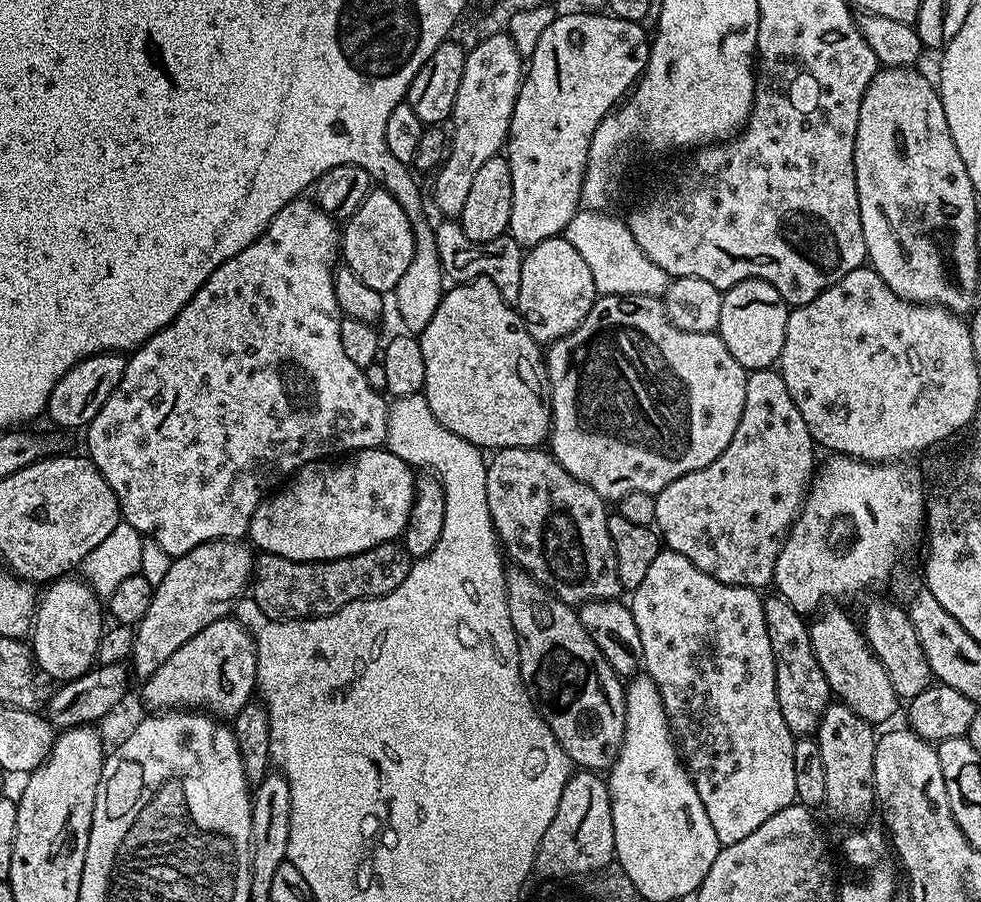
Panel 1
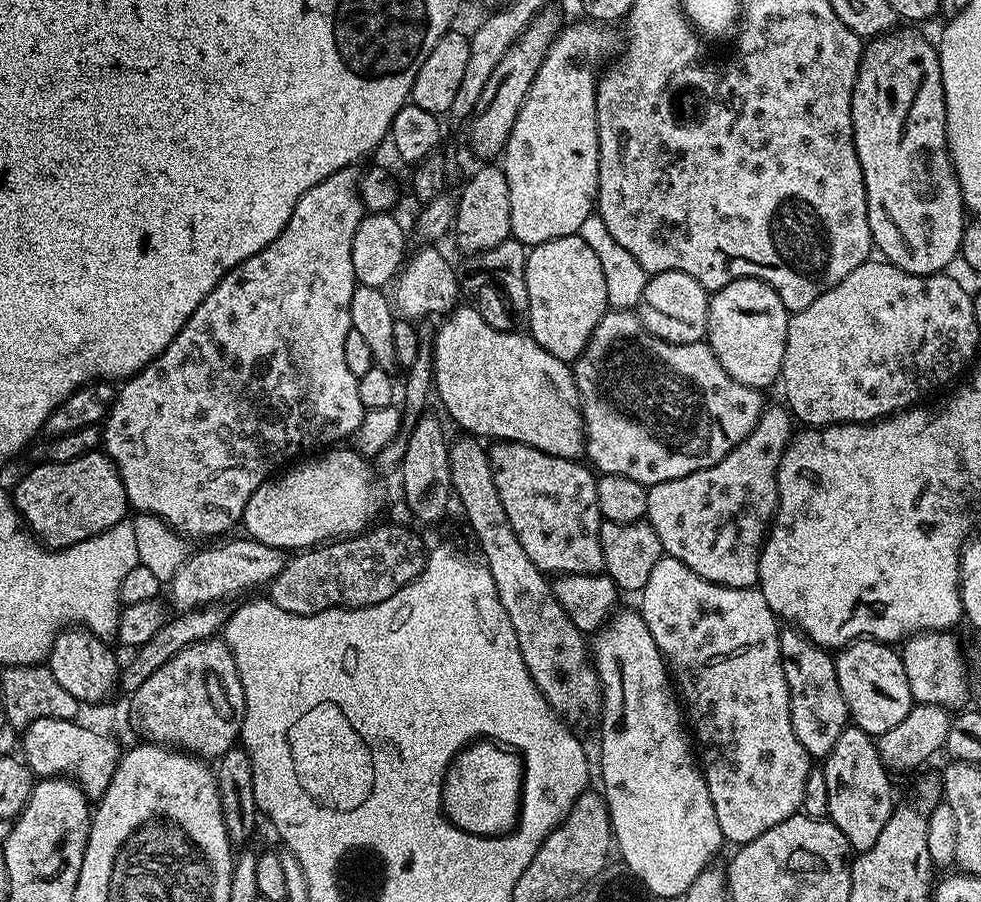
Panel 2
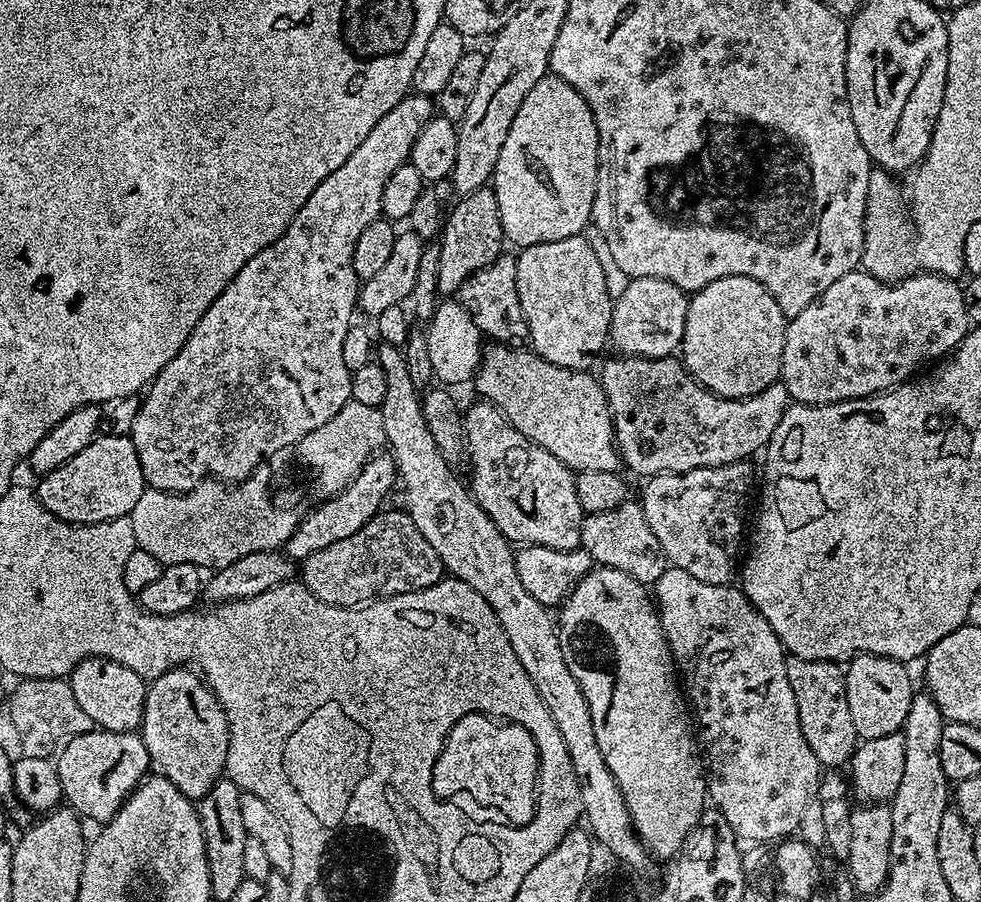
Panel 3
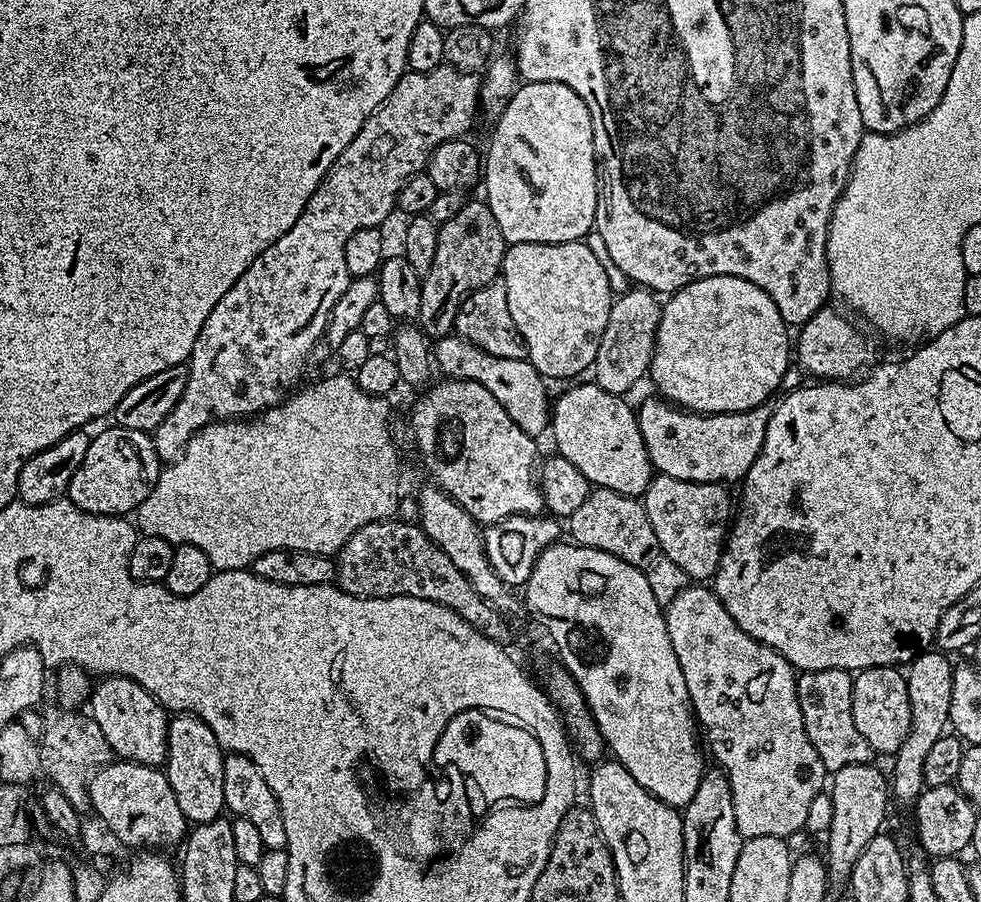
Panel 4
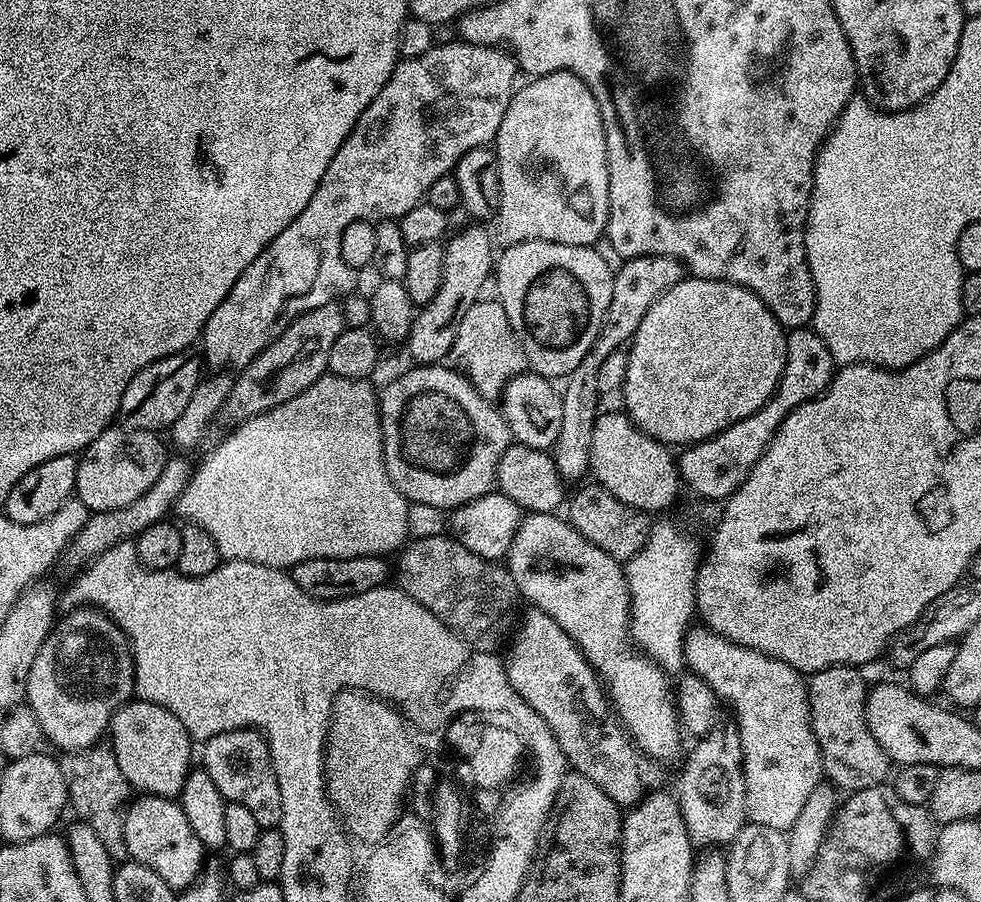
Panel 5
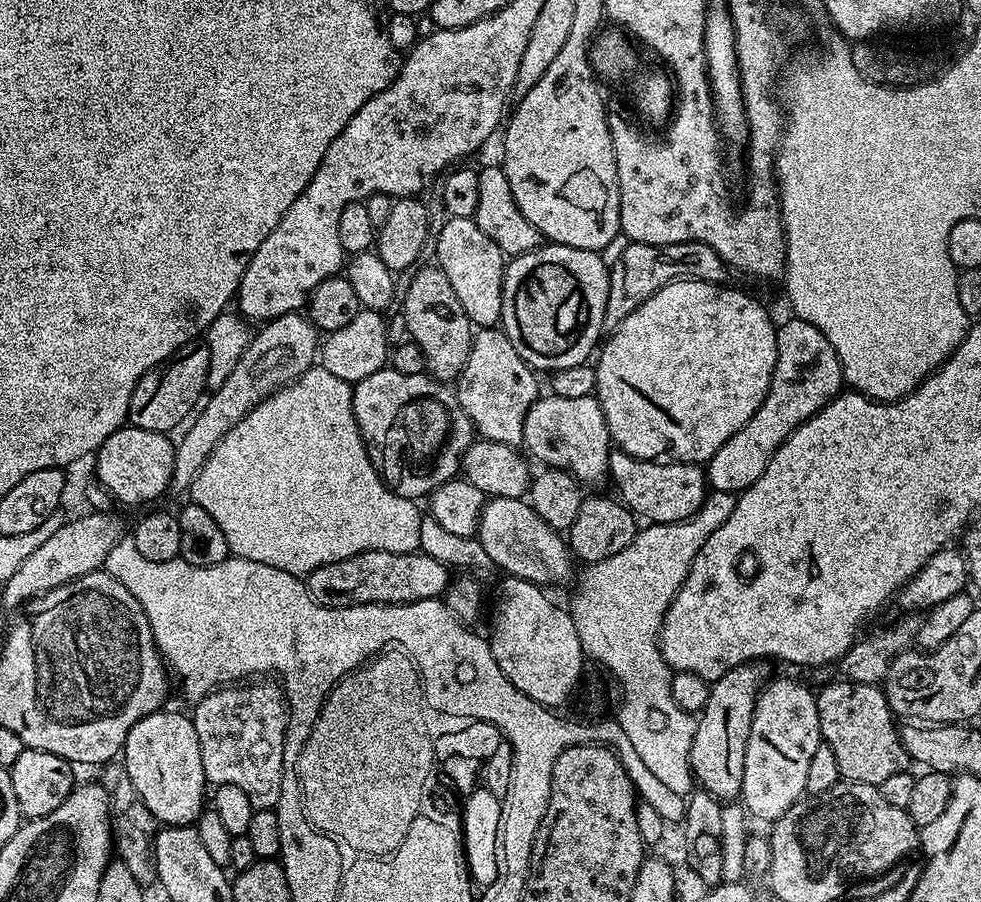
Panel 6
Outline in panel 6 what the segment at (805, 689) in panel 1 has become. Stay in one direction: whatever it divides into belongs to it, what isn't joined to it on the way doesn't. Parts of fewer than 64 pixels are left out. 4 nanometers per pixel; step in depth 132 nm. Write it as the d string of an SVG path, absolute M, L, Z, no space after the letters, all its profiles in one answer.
M836 678L833 684L817 691L815 697L820 739L834 750L843 779L878 786L894 774L909 771L910 757L900 741L901 729L896 728L898 720L884 697L883 687Z

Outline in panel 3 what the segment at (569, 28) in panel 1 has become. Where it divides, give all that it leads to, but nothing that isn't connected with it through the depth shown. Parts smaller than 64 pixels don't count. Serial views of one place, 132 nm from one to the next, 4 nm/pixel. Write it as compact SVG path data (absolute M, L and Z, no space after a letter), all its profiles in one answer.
M551 74L543 76L538 86L522 98L522 106L518 106L518 114L514 114L514 123L510 125L510 134L506 134L506 143L502 154L498 154L498 166L494 166L490 181L498 202L504 239L509 245L529 248L531 244L581 235L589 227L596 193L599 145L600 135L588 103L564 80Z

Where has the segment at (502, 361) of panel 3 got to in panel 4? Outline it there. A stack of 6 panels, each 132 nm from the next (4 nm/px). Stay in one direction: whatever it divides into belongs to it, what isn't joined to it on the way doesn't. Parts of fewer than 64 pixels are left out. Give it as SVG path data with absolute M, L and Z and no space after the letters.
M595 382L576 384L557 400L555 397L551 405L550 437L556 443L555 451L566 462L574 462L589 485L640 498L650 486L654 469L642 438L637 409L626 401L623 395L607 393Z

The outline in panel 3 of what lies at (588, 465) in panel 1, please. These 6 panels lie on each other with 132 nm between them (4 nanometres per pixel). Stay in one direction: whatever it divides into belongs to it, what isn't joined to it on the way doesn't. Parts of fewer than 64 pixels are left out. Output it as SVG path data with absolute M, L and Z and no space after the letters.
M617 355L614 359L605 362L598 379L612 411L623 467L637 472L640 478L659 472L725 468L727 464L748 460L756 451L767 449L790 403L783 382L748 397L746 406L734 406L725 396L701 386L683 363L672 356L652 359Z

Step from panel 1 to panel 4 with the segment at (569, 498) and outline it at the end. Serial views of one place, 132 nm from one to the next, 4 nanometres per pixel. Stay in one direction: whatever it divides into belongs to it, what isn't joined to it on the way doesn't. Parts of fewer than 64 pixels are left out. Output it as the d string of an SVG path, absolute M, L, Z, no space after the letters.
M444 378L441 379L441 381L441 384L434 385L435 383L433 383L431 387L427 389L429 392L417 402L416 409L412 412L412 432L416 435L416 448L424 455L424 468L432 475L431 483L435 485L435 487L443 490L450 498L454 498L454 502L458 502L458 506L462 506L462 510L466 510L466 514L470 514L470 518L474 518L476 523L481 526L497 524L511 516L541 515L541 513L545 511L545 507L544 495L540 489L538 479L538 459L536 460L537 441L533 439L533 437L527 436L527 434L512 421L510 414L506 414L506 410L502 410L498 398L494 398L494 394L490 394L490 390L486 390L486 386L482 386L473 380L449 380Z

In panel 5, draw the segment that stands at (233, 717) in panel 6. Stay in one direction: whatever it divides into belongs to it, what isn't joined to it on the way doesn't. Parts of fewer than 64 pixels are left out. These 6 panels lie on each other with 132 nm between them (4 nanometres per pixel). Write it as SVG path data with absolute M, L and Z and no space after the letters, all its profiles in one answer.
M239 728L214 734L214 738L203 741L202 748L203 771L210 774L225 801L248 807L261 828L277 827L282 814L281 790L264 736L254 728Z

